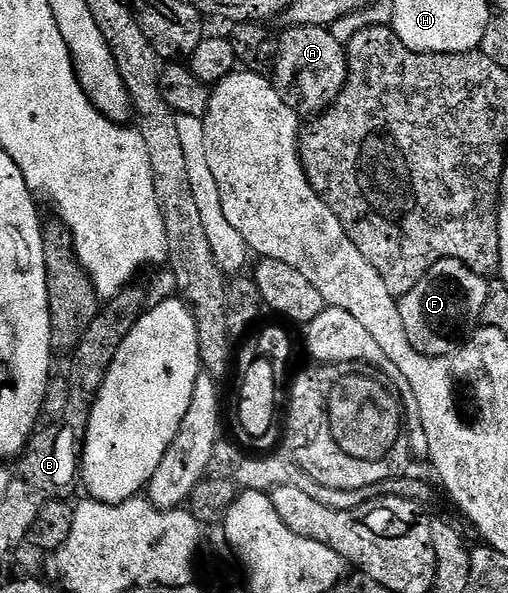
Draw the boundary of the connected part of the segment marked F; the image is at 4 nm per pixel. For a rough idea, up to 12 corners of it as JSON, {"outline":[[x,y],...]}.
{"outline":[[440,260],[398,300],[410,346],[450,356],[481,323],[488,283]]}

